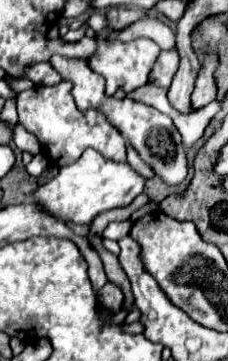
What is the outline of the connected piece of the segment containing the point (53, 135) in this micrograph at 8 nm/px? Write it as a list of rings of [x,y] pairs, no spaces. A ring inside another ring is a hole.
[[[63,80],[55,86],[35,86],[17,96],[17,110],[19,122],[37,136],[41,146],[47,150],[47,156],[57,162],[57,166],[73,164],[81,158],[87,148],[95,148],[109,160],[127,162],[127,144],[119,130],[109,126],[107,118],[99,110],[79,112],[73,96],[71,96],[71,82]]]

